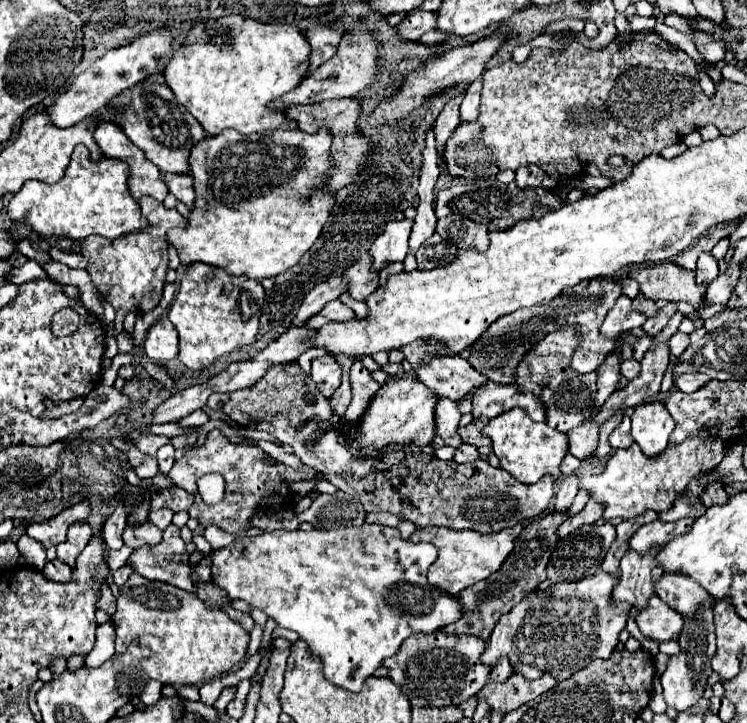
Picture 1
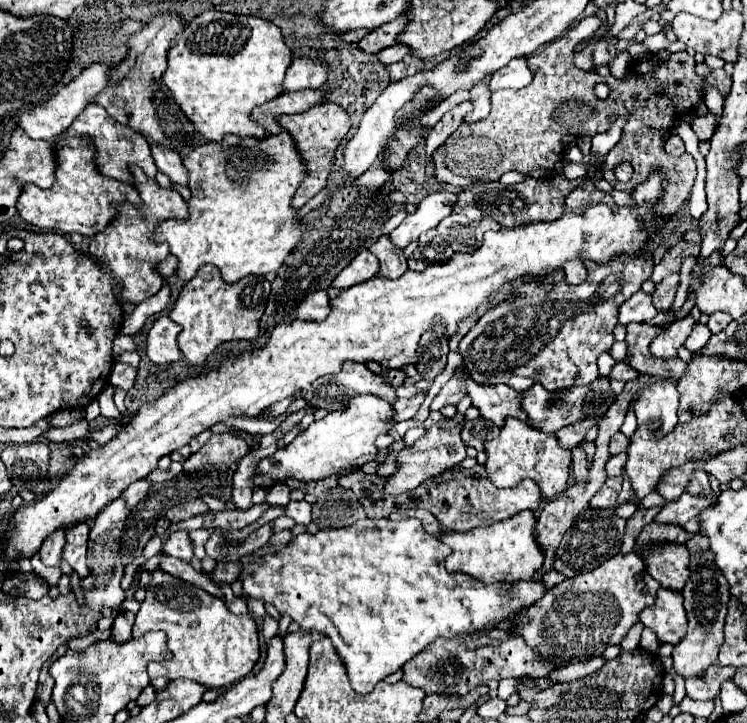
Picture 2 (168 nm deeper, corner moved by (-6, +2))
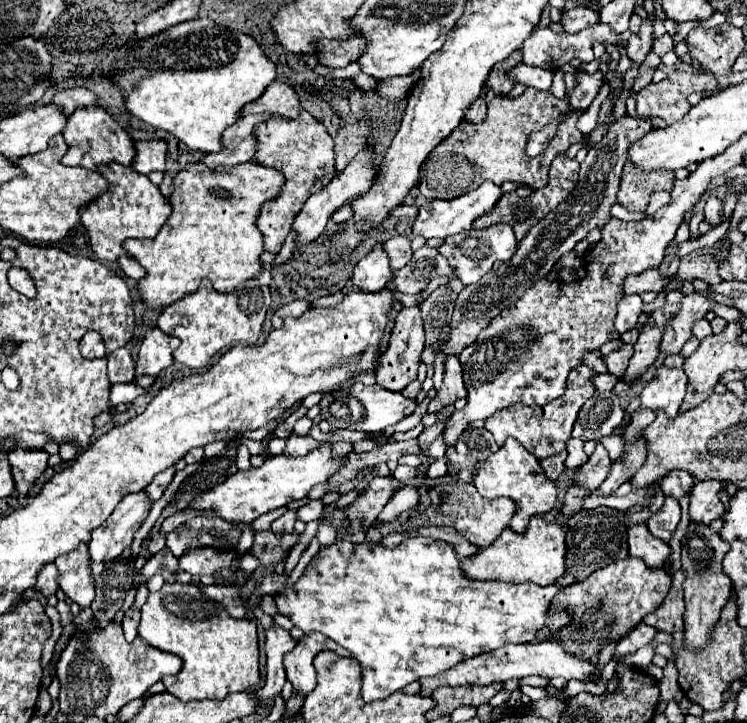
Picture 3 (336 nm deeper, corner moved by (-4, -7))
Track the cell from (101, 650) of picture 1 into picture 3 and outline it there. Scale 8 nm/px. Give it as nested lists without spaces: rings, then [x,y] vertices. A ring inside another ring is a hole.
[[[129,609],[123,617],[123,633],[127,641],[133,641],[137,637],[137,625],[139,625],[139,611]]]

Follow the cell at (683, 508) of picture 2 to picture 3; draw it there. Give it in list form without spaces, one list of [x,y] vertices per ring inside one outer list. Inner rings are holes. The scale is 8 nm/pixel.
[[[697,481],[689,493],[689,519],[693,523],[709,525],[717,517],[725,513],[723,503],[719,501],[717,493],[725,485],[719,481]]]

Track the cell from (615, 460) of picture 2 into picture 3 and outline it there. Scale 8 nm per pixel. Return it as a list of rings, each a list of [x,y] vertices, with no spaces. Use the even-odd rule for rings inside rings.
[[[641,406],[638,409],[645,410],[637,411],[632,415],[631,422],[627,426],[624,434],[625,445],[633,443],[647,425],[651,424],[656,417],[655,411],[647,410],[647,408]]]

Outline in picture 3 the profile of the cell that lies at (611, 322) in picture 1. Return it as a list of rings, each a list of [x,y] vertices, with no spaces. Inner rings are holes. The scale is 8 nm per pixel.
[[[625,295],[619,301],[619,311],[615,317],[615,329],[619,333],[625,333],[625,331],[637,327],[637,319],[641,315],[641,309],[643,309],[643,301],[639,295]]]

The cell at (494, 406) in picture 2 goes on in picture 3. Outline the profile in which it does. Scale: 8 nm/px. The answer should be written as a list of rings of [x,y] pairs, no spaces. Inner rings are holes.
[[[581,364],[569,373],[567,391],[561,397],[557,397],[557,401],[551,401],[549,405],[543,405],[543,407],[539,407],[539,405],[535,405],[535,407],[509,405],[509,407],[501,409],[499,415],[491,415],[489,419],[485,419],[485,429],[493,433],[497,445],[503,445],[507,437],[515,437],[537,459],[555,455],[565,449],[565,443],[571,437],[571,427],[573,427],[573,421],[575,421],[581,405],[595,393],[595,385],[593,385],[595,375],[597,373],[593,369]]]

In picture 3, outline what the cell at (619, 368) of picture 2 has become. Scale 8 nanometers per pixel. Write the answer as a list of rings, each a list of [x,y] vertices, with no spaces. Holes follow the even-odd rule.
[[[605,373],[605,375],[597,375],[595,379],[593,379],[593,383],[595,383],[595,387],[599,389],[599,391],[611,391],[613,387],[615,387],[615,383],[617,383],[619,379],[617,377],[613,377],[611,373]]]

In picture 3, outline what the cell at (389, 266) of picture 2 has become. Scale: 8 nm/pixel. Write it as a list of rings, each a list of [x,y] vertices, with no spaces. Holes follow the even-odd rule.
[[[391,237],[389,241],[383,243],[383,249],[389,257],[393,275],[397,275],[397,271],[405,267],[411,259],[411,241],[407,237]]]

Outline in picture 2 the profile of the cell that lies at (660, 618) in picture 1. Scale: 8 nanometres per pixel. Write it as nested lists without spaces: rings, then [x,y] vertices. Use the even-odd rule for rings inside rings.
[[[659,588],[653,608],[645,608],[639,620],[651,628],[661,642],[677,644],[687,632],[687,616],[683,608],[683,592]]]

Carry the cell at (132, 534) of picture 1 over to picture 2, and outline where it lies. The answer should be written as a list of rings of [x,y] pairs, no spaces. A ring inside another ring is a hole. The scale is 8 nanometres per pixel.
[[[185,530],[173,532],[169,536],[169,540],[165,542],[163,552],[167,552],[169,556],[175,556],[175,558],[181,558],[185,562],[191,562],[191,558],[193,558],[193,544],[189,542],[189,532],[185,532]]]

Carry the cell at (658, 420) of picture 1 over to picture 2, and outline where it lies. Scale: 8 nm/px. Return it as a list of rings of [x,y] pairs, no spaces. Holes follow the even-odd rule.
[[[671,378],[647,384],[633,404],[637,424],[645,424],[649,420],[651,422],[661,420],[659,434],[667,434],[675,428],[677,408],[679,408],[679,392],[677,382]]]

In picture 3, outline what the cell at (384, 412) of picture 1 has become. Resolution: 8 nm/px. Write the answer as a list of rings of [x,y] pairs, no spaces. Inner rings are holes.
[[[329,441],[321,443],[317,449],[313,449],[313,453],[307,453],[305,457],[285,457],[285,455],[269,457],[269,459],[265,459],[265,463],[261,467],[237,471],[225,483],[221,483],[215,489],[195,497],[189,507],[213,509],[225,521],[249,523],[267,511],[283,507],[291,501],[305,499],[307,493],[315,485],[325,485],[335,473],[341,471],[341,467],[347,465],[347,461],[349,461],[349,455],[333,457],[333,443],[329,443]]]

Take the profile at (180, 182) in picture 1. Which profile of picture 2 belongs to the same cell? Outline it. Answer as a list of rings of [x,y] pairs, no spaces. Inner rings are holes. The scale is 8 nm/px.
[[[151,144],[151,154],[153,154],[155,166],[159,168],[159,172],[167,174],[171,178],[171,182],[187,184],[187,170],[183,170],[183,162],[177,152],[167,150],[159,144]]]

